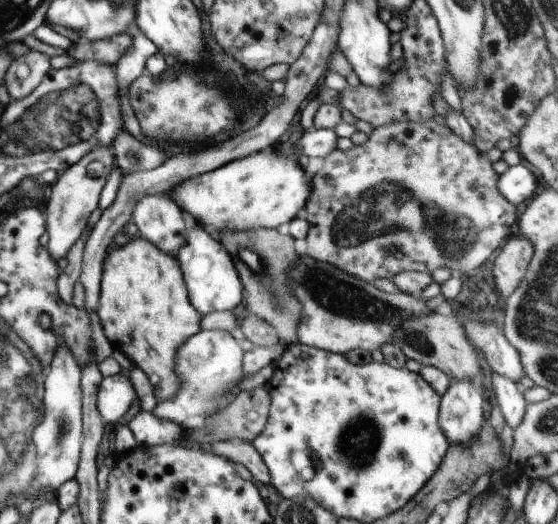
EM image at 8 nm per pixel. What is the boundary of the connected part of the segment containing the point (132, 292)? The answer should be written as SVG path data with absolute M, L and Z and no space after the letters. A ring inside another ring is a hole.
M131 230L131 233L135 233L134 241L130 241L130 243L128 243L128 245L124 245L124 247L119 247L118 249L114 249L114 251L110 251L110 253L108 253L108 257L105 257L101 279L101 295L99 297L100 307L98 307L96 314L100 317L100 323L102 323L104 335L108 338L108 341L111 343L113 349L126 355L126 357L128 357L128 359L130 359L136 367L144 371L150 380L150 385L152 386L157 403L162 403L162 401L166 401L166 399L172 399L172 397L178 393L178 389L180 389L180 379L178 379L178 375L174 373L178 347L182 347L182 344L186 343L187 339L190 339L192 335L196 335L196 333L202 330L202 313L200 313L200 311L196 311L196 308L192 305L192 303L190 303L183 273L177 258L173 255L166 255L166 253L162 253L156 245L150 243L150 241L146 241L146 239L142 238L139 234L137 234L137 232Z

